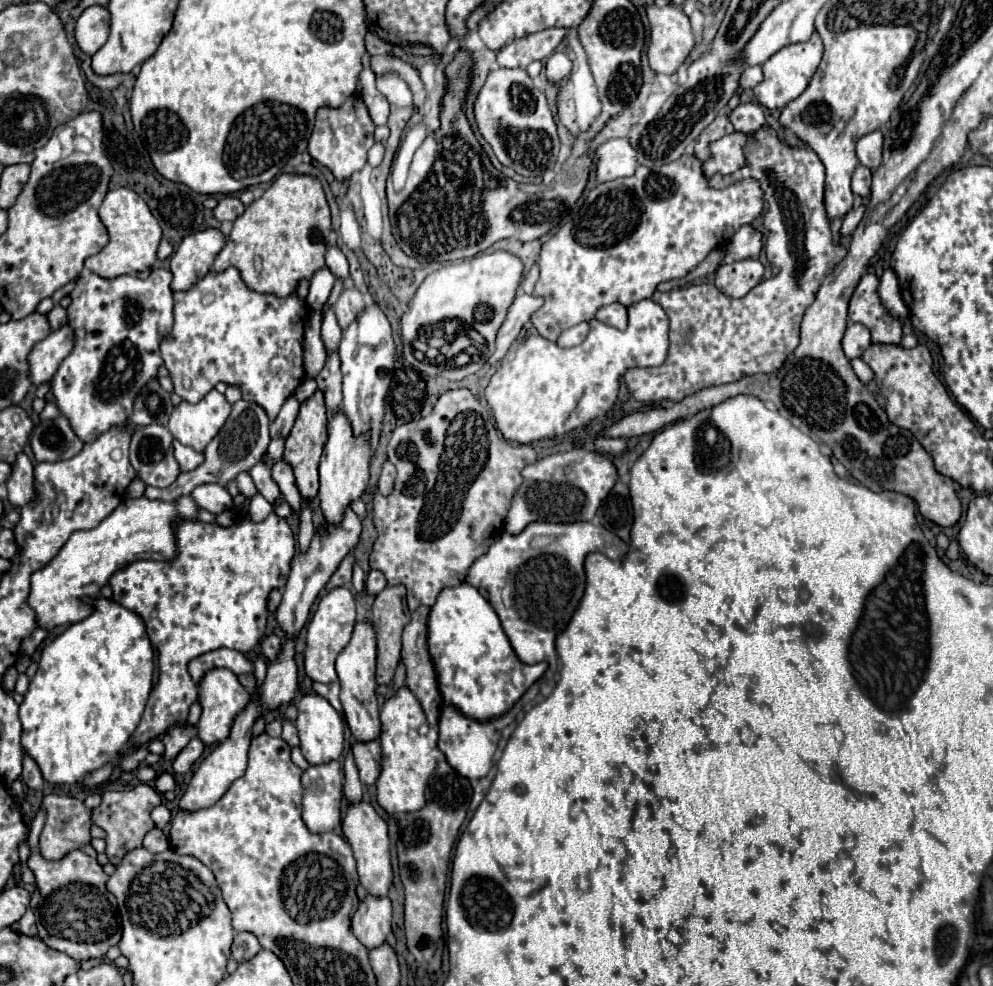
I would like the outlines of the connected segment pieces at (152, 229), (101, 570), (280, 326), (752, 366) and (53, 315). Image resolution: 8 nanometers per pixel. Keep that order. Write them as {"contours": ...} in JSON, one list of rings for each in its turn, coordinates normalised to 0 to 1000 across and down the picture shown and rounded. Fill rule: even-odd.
{"contours":[[[[130,191],[110,193],[100,211],[100,221],[110,233],[110,247],[100,258],[86,264],[88,274],[96,276],[102,282],[118,282],[124,278],[136,278],[154,272],[158,266],[158,249],[162,245],[162,229],[142,199]]],[[[192,503],[178,507],[128,505],[94,538],[78,538],[72,542],[59,562],[31,584],[29,615],[37,621],[37,631],[45,639],[86,629],[94,615],[84,606],[100,606],[102,596],[110,590],[118,576],[126,576],[134,568],[174,568],[178,548],[174,548],[174,527],[198,527],[200,513]]],[[[231,272],[227,276],[210,276],[204,284],[200,284],[190,296],[176,296],[176,329],[172,339],[162,347],[162,361],[166,373],[172,377],[176,400],[180,400],[186,408],[200,408],[219,387],[239,389],[245,396],[245,406],[259,408],[267,414],[269,422],[275,426],[283,410],[297,398],[297,394],[305,387],[305,335],[309,308],[293,298],[289,302],[281,302],[275,298],[261,298],[247,290],[241,276]]],[[[768,126],[764,132],[752,136],[750,154],[750,168],[738,174],[738,178],[718,178],[714,187],[718,191],[732,191],[744,183],[760,181],[766,187],[768,203],[772,205],[774,213],[770,217],[770,229],[774,231],[772,243],[772,262],[778,270],[784,272],[784,278],[764,286],[750,302],[734,302],[726,298],[720,288],[700,288],[694,292],[680,292],[676,296],[660,296],[660,306],[670,312],[670,318],[676,327],[674,337],[674,361],[662,373],[635,373],[631,375],[629,389],[639,406],[644,408],[664,408],[664,406],[678,406],[684,408],[702,396],[726,391],[732,387],[746,385],[748,381],[762,379],[762,377],[780,377],[787,373],[791,363],[803,353],[805,349],[805,331],[809,325],[809,316],[813,310],[819,308],[823,300],[823,292],[827,284],[833,280],[835,272],[841,272],[849,260],[853,258],[851,252],[843,252],[837,241],[837,231],[831,209],[829,209],[829,187],[831,187],[831,170],[825,158],[817,150],[797,150],[789,146],[782,134]]],[[[59,308],[47,318],[47,325],[49,325],[49,331],[51,335],[59,335],[61,331],[67,329],[67,314],[63,314]]]]}

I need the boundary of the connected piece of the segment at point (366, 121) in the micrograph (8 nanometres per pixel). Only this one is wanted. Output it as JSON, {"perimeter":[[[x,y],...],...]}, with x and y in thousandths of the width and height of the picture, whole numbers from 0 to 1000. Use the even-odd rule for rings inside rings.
{"perimeter":[[[358,95],[341,110],[323,110],[319,114],[319,124],[311,140],[311,156],[317,164],[329,168],[337,183],[349,183],[370,166],[370,154],[378,146],[376,132],[378,126],[374,124],[366,101]]]}

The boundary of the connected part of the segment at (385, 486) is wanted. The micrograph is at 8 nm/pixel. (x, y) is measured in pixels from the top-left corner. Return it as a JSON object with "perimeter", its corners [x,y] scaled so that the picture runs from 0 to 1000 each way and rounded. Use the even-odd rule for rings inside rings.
{"perimeter":[[[388,469],[382,485],[382,501],[392,503],[392,499],[396,499],[396,489],[398,489],[398,475],[394,469]]]}

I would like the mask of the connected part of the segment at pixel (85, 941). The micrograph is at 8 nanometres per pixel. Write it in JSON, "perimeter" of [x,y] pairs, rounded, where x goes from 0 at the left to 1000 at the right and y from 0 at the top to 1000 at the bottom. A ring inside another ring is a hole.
{"perimeter":[[[37,862],[29,868],[29,880],[35,886],[37,901],[45,911],[39,923],[39,951],[45,953],[51,961],[69,968],[76,974],[90,974],[90,972],[104,972],[110,959],[120,957],[122,941],[120,931],[114,919],[108,913],[108,886],[98,876],[96,870],[88,868],[82,862],[69,864],[65,870],[51,874],[45,872]],[[74,897],[88,897],[88,899],[74,899]]]}

